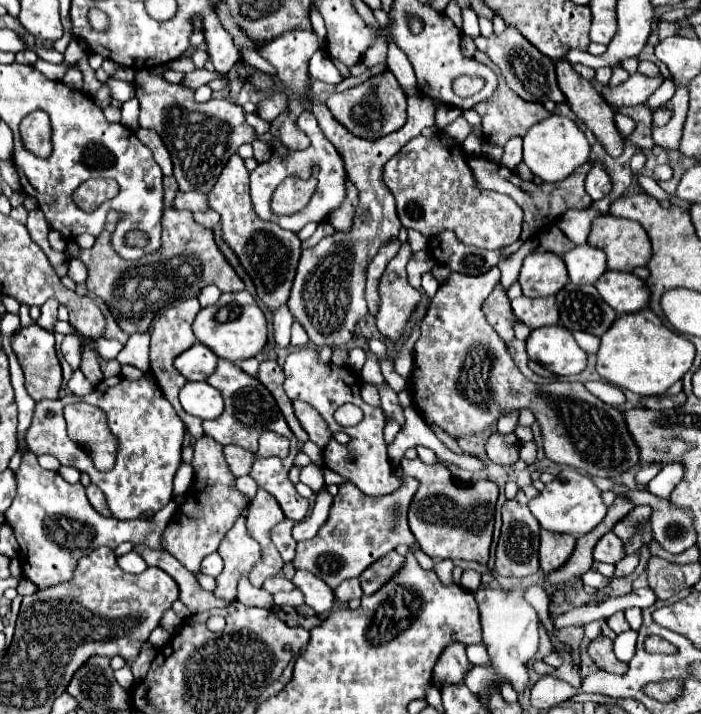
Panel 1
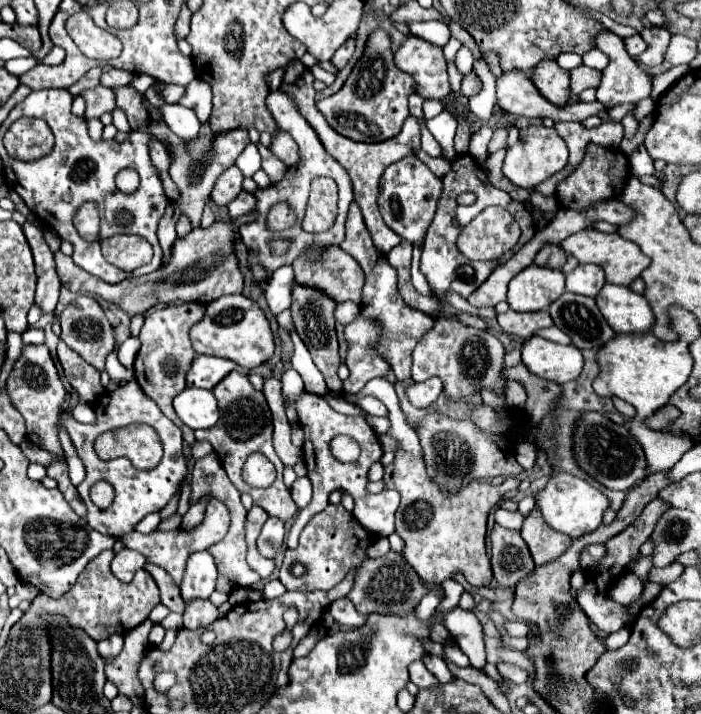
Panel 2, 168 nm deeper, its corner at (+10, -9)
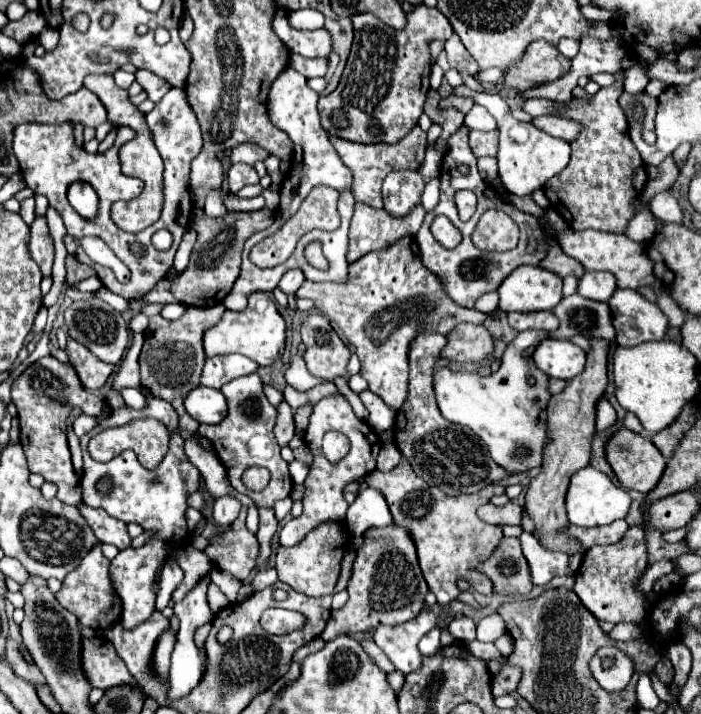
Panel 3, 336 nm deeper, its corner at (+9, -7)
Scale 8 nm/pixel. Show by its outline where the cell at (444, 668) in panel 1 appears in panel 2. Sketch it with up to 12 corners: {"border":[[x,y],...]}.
{"border":[[447,642],[443,658],[463,668],[469,658],[457,648],[455,642]]}

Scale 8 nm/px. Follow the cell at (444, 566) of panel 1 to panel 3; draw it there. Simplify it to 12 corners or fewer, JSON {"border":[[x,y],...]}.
{"border":[[424,608],[400,626],[378,626],[374,642],[402,674],[422,662],[418,640],[436,626]]}

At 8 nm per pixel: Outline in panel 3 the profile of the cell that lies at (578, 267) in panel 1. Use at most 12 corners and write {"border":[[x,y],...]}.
{"border":[[586,272],[578,294],[606,302],[616,290],[610,272]]}

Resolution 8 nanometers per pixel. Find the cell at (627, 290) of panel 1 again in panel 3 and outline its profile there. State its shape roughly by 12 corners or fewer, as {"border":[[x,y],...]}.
{"border":[[616,290],[616,342],[664,340],[668,318],[636,290]]}

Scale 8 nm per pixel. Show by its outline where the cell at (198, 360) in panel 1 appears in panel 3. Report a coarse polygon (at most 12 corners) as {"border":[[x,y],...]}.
{"border":[[242,354],[206,360],[202,384],[222,388],[260,366]]}

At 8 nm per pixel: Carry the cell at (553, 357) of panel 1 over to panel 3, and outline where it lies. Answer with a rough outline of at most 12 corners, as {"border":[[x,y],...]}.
{"border":[[542,340],[532,354],[550,378],[584,370],[586,352],[570,340]]}

